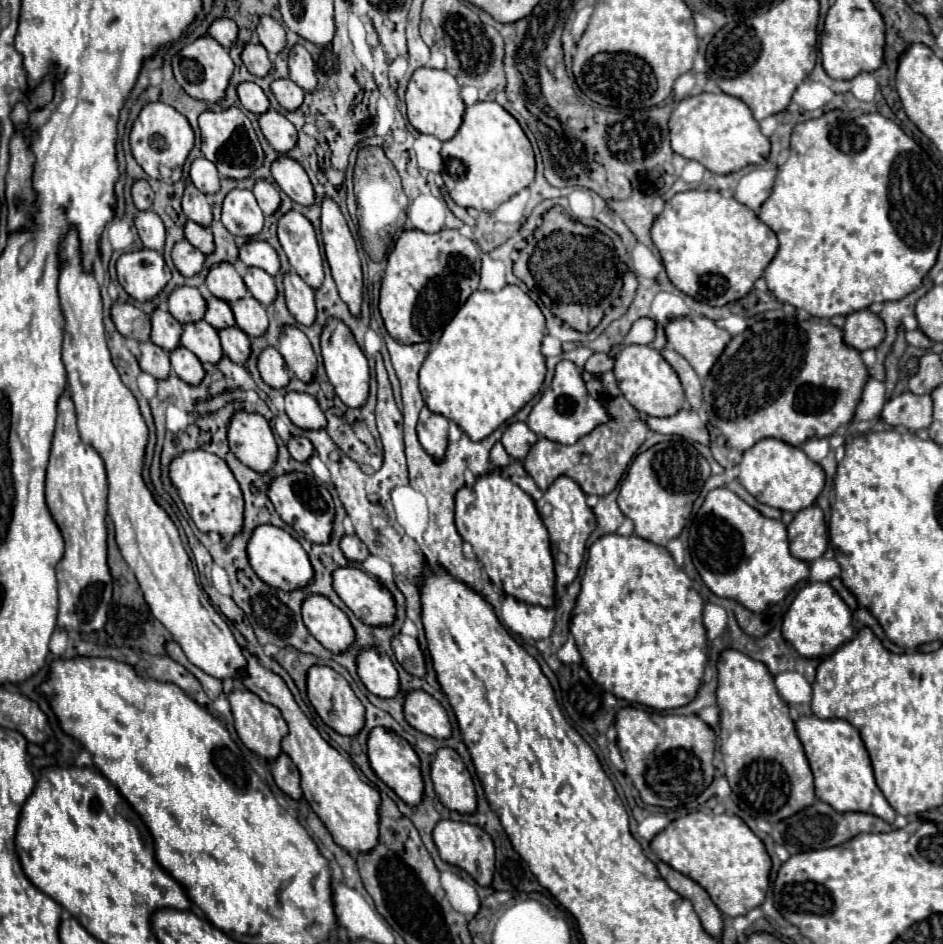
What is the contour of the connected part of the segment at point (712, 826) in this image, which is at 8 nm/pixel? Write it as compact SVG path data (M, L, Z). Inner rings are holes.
M688 813L658 833L650 847L660 861L666 861L676 871L700 883L716 907L728 917L746 915L750 909L762 905L766 897L772 869L770 855L760 837L756 837L738 815Z

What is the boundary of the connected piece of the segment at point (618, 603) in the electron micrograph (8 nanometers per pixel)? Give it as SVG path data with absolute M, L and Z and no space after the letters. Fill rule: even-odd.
M610 533L588 549L582 591L572 611L570 633L582 653L592 679L618 699L642 703L654 709L676 709L688 705L704 677L706 667L706 627L702 623L704 599L692 587L692 579L678 567L672 555L642 537Z

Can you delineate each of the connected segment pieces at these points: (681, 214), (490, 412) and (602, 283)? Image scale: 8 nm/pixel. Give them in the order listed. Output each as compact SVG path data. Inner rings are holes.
M692 189L684 193L676 193L664 207L664 211L656 217L652 225L652 241L658 247L668 279L686 295L696 301L708 305L728 305L750 293L756 279L762 277L766 265L772 261L778 249L776 233L764 225L754 211L746 205L738 203L734 197L724 197L718 191L702 191Z
M506 285L498 293L474 291L454 319L446 325L438 345L420 369L420 391L430 411L454 421L472 441L482 441L504 421L512 419L544 385L546 361L540 351L546 319L540 307L518 287Z
M552 207L544 215L544 223L538 227L536 247L530 255L528 267L536 281L534 293L542 303L576 331L592 331L604 317L604 311L612 307L622 289L622 273L618 267L616 249L610 237L574 221L562 207ZM544 229L554 229L544 237Z

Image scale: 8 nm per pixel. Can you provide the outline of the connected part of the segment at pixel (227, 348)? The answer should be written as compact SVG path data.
M228 327L218 333L220 333L220 341L222 341L222 349L226 357L234 363L244 365L250 357L250 337L238 327Z

